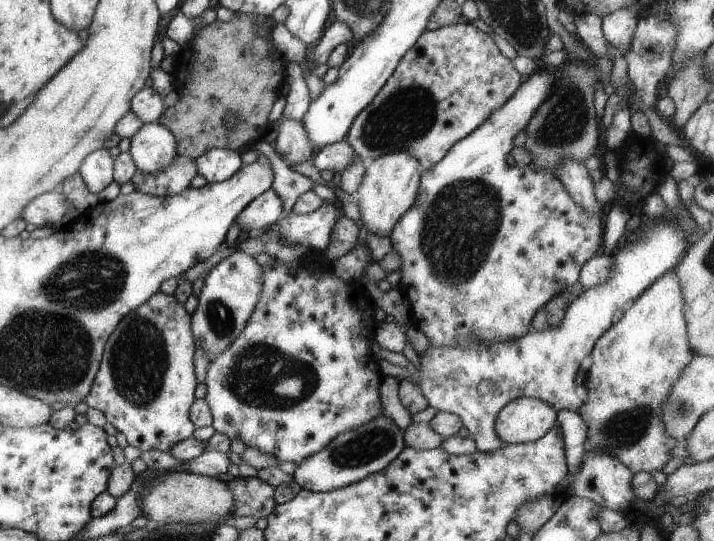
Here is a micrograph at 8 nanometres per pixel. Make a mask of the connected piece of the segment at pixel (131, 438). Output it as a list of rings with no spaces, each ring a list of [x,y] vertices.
[[[154,292],[121,318],[107,337],[93,384],[83,400],[89,409],[102,412],[106,422],[122,432],[129,445],[140,451],[157,449],[166,452],[176,442],[191,437],[195,429],[188,417],[197,386],[193,375],[195,347],[190,331],[190,314],[185,311],[183,303],[177,302],[172,294]]]

